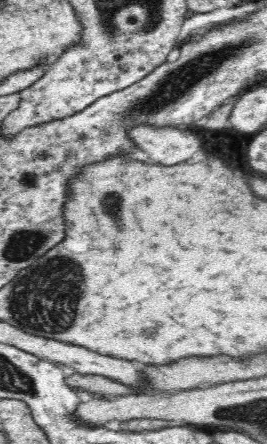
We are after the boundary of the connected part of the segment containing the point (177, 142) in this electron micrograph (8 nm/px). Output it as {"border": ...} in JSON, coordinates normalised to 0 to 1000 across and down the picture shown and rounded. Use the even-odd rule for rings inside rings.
{"border":[[[524,282],[502,286],[479,304],[517,322],[528,338],[551,340],[603,372],[708,363],[760,336],[753,313],[693,288]]]}

